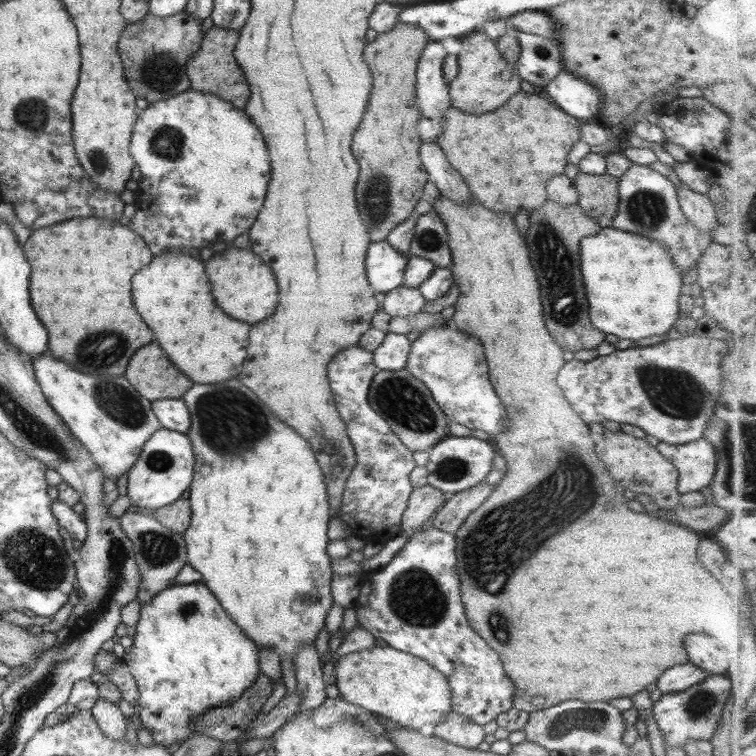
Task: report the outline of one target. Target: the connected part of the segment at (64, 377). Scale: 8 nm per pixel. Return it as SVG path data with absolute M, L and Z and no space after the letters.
M48 350L32 359L32 368L36 384L45 401L53 408L53 412L65 422L65 426L69 428L72 436L75 436L75 439L85 446L85 450L93 458L95 466L103 472L103 476L106 478L125 474L135 464L146 440L162 427L151 410L150 402L139 396L127 383L124 376L89 376L89 374L75 372L75 370L67 368L67 364L55 360Z

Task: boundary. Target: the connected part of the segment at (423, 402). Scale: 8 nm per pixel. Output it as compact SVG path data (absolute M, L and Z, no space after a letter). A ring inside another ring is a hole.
M407 369L379 371L368 387L369 406L389 425L403 446L412 452L428 451L448 436L447 419L428 389Z

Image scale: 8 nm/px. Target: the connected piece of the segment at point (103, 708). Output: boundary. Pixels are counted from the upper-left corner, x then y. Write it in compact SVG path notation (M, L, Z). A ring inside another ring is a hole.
M97 698L91 706L90 712L94 718L99 731L111 741L121 741L125 736L126 717L116 704L105 702L103 698Z

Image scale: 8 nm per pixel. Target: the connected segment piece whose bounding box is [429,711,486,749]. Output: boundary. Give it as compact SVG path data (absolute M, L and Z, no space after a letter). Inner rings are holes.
M453 711L449 712L445 716L445 720L436 724L429 733L448 744L465 749L475 749L479 743L483 742L483 738L486 736L478 724L469 720L467 716Z

